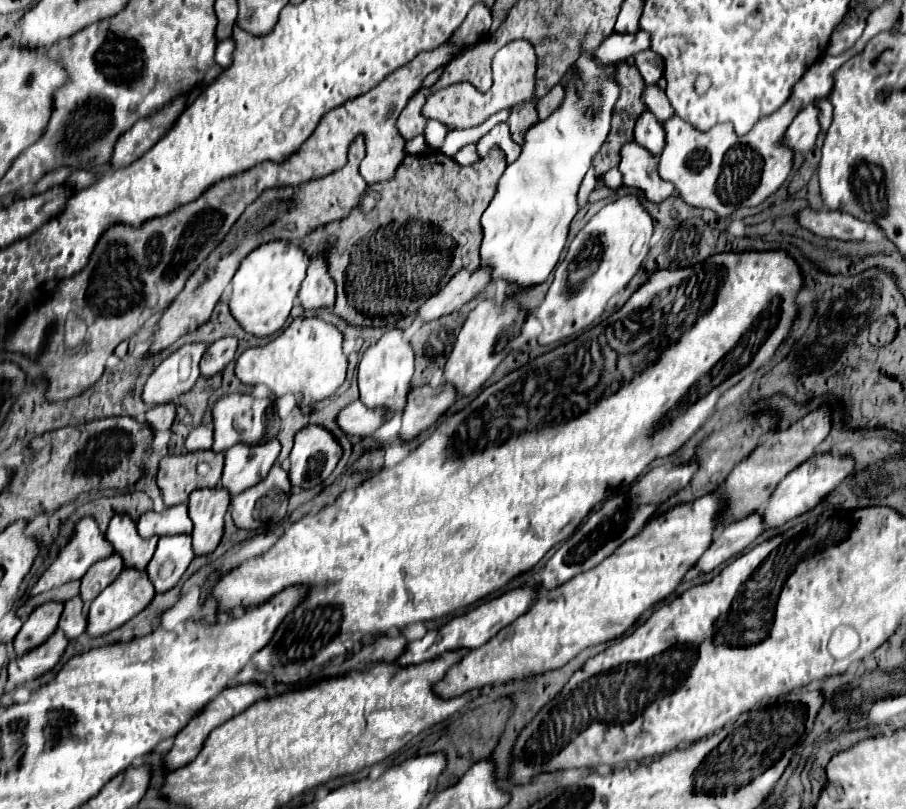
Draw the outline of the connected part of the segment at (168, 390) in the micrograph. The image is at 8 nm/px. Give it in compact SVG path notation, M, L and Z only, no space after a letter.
M192 343L180 347L170 357L166 357L148 377L142 389L142 401L148 407L156 407L162 403L172 403L180 395L188 393L200 377L198 363L204 351L206 345Z

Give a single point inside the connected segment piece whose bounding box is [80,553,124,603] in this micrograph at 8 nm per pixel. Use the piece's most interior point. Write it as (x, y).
(104, 572)

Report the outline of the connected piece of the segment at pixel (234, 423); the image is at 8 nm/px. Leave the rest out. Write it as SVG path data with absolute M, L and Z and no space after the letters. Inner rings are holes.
M224 395L220 397L212 407L212 419L214 419L214 445L212 451L226 451L230 445L246 443L254 445L254 441L270 441L270 437L276 437L282 421L278 419L276 405L270 397L256 399L252 395Z

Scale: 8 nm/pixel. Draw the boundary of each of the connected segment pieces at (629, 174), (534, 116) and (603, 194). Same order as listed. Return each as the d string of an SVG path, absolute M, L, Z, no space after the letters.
M634 141L622 147L622 161L618 169L624 175L624 185L642 191L650 203L662 203L676 191L674 185L660 179L658 157Z
M533 101L526 102L526 104L516 105L510 113L510 135L514 139L514 143L522 145L524 143L524 135L526 131L532 127L532 121L538 121L538 113Z
M598 179L598 183L596 183L596 187L594 187L594 191L590 193L590 197L588 197L588 201L590 203L596 203L596 201L600 201L600 199L606 199L606 197L610 197L614 191L612 189L608 189L600 179Z

